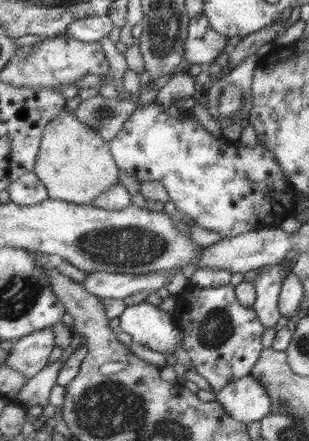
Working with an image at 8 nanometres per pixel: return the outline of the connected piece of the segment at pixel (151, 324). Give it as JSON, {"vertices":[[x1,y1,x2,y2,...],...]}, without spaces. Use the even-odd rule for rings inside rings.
{"vertices":[[143,302,126,307,118,317,118,320,120,321,118,329,129,334,137,344,141,344,151,350,164,354,166,352,172,353,172,350,177,345,183,346,185,331,182,330,181,326,178,326,174,315,168,315,151,303]]}

